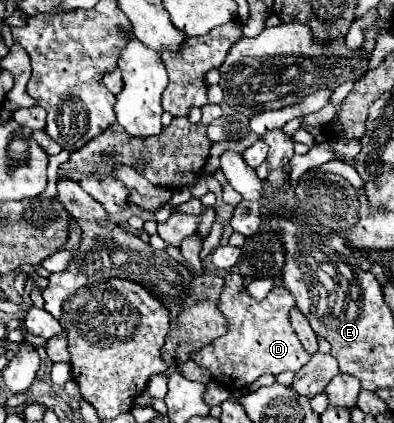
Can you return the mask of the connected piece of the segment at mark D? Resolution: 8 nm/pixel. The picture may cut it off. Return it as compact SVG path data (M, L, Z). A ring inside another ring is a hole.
M229 272L225 276L225 288L217 298L219 312L227 318L227 334L215 338L211 344L189 354L189 358L207 368L213 380L219 380L231 390L243 390L263 374L279 374L285 370L297 372L309 360L309 354L301 346L295 330L289 324L289 310L295 306L291 294L283 286L273 286L263 300L255 300L245 284L243 276Z

